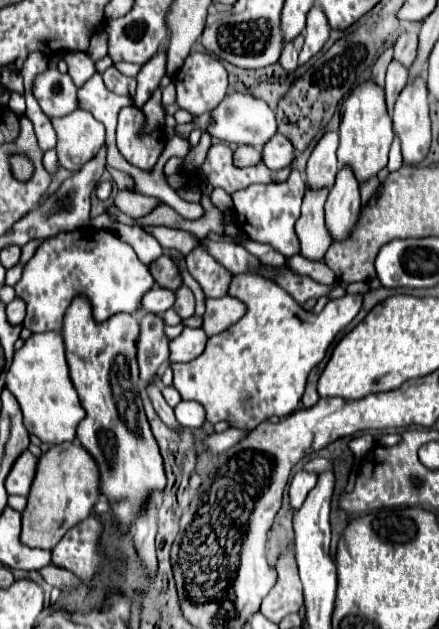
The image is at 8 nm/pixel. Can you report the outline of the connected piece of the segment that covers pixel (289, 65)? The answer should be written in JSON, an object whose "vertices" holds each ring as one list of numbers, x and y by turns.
{"vertices":[[298,35,290,43,286,43,286,47,284,47,282,55,280,55,280,63,282,63,282,67,286,71,294,71,296,69,296,65,298,65,298,53,302,49,302,41,304,41,304,37]]}

